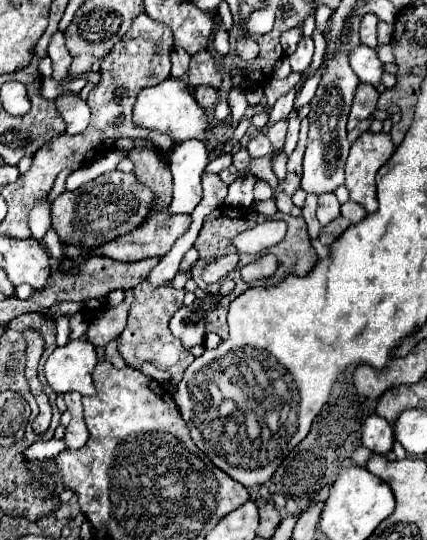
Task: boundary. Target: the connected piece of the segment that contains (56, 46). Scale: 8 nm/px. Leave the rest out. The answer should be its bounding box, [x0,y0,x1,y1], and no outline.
[49,30,71,80]

